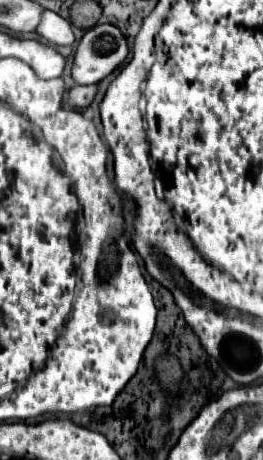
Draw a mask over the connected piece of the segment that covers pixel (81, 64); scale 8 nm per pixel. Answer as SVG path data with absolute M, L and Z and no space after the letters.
M97 24L87 30L75 50L71 76L75 84L97 84L109 76L127 56L127 40L113 24Z

